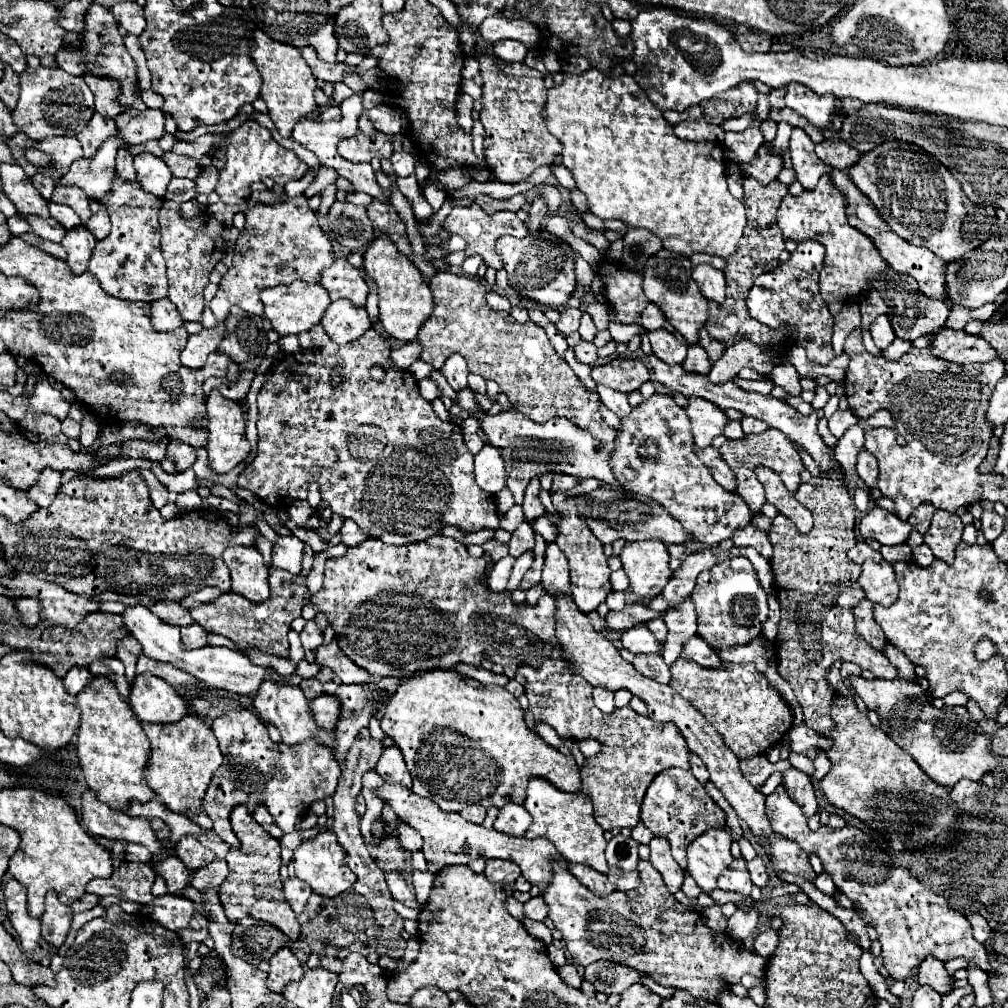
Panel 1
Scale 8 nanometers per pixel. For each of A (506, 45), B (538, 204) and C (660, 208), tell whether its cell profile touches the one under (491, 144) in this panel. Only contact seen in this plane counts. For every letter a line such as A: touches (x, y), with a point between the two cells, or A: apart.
A: touches (503, 59)
B: apart
C: touches (547, 126)

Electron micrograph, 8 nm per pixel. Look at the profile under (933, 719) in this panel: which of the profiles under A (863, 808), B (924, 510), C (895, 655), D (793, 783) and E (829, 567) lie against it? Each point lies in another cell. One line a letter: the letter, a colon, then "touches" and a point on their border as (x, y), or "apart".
A: touches (912, 758)
B: apart
C: touches (905, 678)
D: apart
E: touches (887, 679)

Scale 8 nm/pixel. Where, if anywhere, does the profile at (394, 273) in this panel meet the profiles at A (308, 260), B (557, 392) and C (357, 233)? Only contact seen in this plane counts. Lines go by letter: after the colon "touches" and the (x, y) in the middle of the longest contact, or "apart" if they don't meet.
A: apart
B: touches (433, 310)
C: touches (369, 242)

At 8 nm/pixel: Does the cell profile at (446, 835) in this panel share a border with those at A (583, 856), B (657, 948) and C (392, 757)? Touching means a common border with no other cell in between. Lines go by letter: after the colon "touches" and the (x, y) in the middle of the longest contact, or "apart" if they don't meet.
A: touches (550, 842)
B: touches (550, 879)
C: touches (398, 783)

